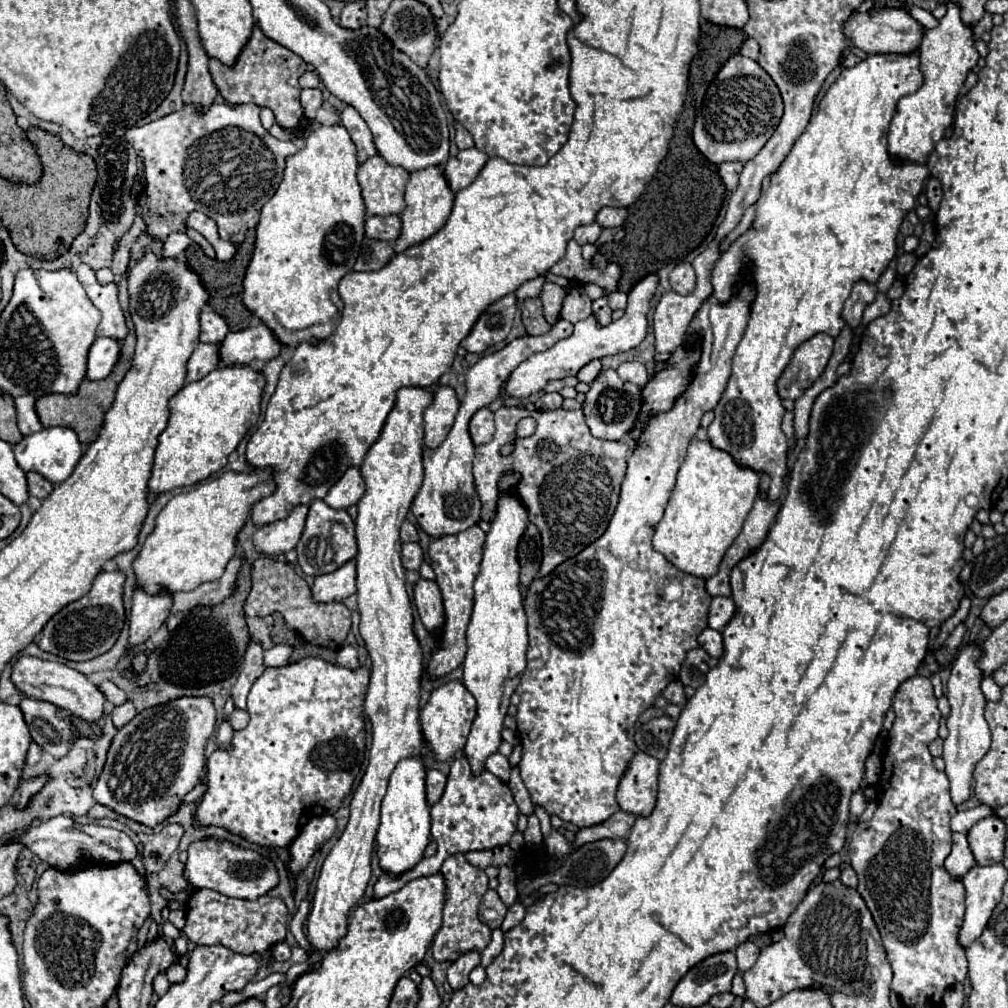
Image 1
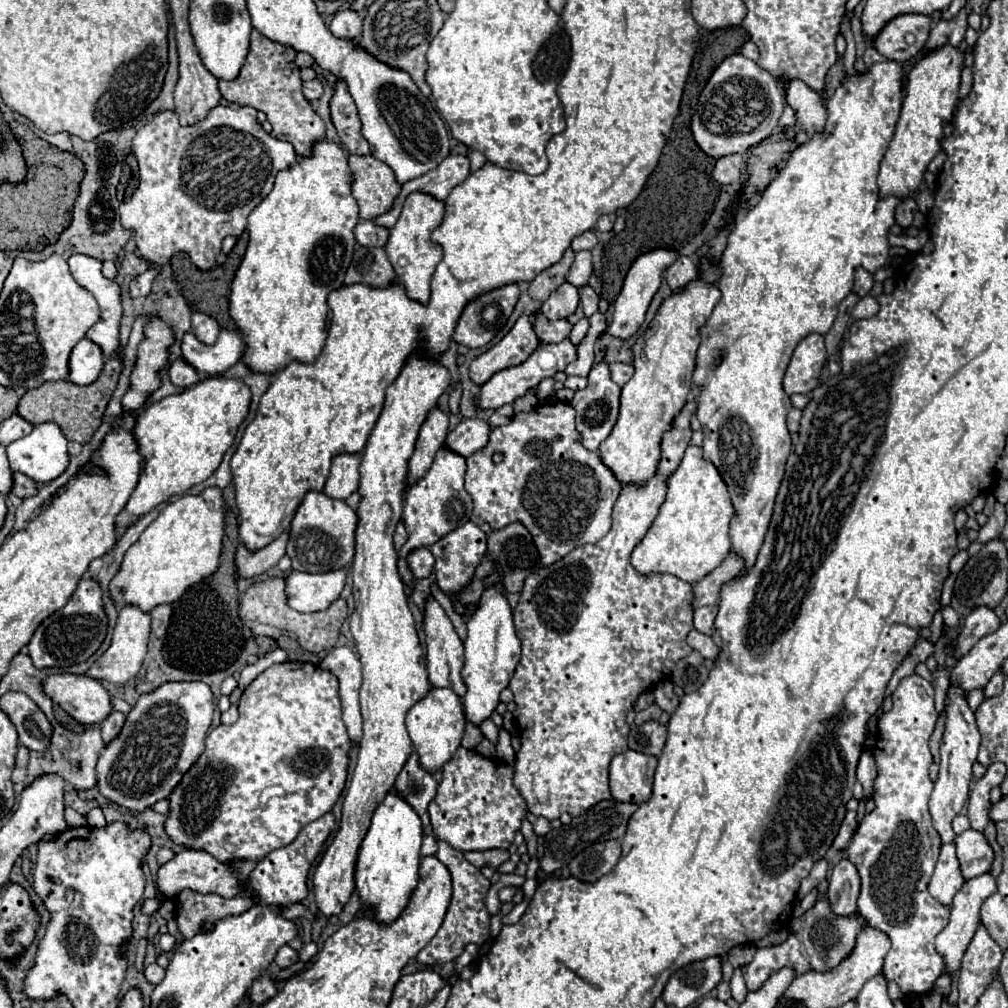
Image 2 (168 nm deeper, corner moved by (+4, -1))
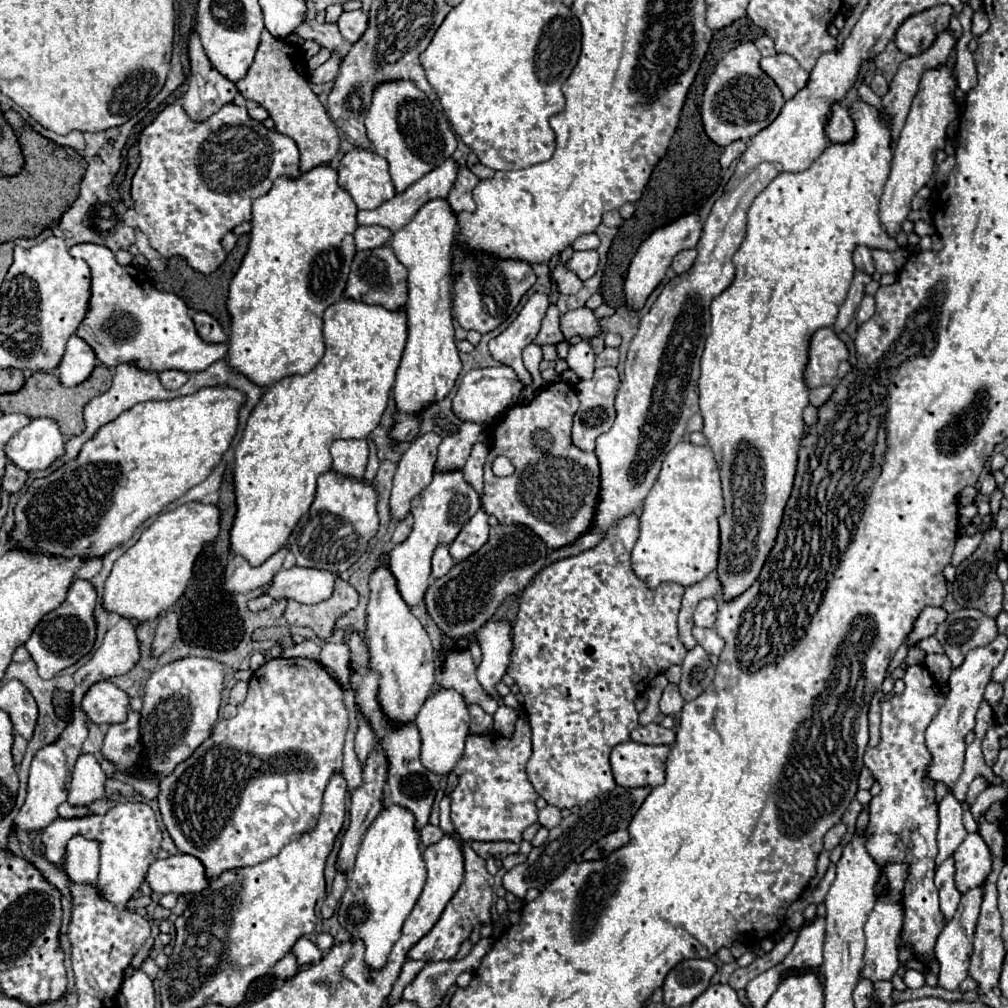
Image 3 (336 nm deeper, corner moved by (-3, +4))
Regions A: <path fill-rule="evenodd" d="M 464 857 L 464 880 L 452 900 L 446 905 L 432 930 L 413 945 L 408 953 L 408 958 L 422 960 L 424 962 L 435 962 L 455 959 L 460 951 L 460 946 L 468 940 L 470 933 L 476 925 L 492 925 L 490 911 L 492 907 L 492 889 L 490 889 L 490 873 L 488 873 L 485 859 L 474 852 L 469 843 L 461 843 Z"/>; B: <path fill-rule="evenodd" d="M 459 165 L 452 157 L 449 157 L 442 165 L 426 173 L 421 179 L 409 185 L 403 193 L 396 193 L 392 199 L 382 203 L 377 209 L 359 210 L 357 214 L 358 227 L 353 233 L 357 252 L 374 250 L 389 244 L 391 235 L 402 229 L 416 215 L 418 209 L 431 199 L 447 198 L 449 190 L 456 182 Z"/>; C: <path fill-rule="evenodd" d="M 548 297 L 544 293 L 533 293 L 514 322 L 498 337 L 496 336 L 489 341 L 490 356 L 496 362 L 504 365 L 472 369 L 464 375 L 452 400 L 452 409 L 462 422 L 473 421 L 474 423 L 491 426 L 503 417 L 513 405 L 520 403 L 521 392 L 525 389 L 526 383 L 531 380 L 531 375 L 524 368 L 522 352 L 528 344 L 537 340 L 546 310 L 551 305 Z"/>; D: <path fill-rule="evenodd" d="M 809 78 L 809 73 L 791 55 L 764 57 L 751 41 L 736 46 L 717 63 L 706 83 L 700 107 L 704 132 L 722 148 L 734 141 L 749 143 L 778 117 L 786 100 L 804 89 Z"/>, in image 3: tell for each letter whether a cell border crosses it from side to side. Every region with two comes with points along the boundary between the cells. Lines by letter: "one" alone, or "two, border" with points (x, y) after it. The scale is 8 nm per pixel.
A: one
B: two, border (359, 225), (375, 224), (385, 226), (392, 233)
C: two, border (504, 365), (507, 364), (525, 383)
D: two, border (762, 55), (759, 60), (759, 66), (775, 82), (785, 100)

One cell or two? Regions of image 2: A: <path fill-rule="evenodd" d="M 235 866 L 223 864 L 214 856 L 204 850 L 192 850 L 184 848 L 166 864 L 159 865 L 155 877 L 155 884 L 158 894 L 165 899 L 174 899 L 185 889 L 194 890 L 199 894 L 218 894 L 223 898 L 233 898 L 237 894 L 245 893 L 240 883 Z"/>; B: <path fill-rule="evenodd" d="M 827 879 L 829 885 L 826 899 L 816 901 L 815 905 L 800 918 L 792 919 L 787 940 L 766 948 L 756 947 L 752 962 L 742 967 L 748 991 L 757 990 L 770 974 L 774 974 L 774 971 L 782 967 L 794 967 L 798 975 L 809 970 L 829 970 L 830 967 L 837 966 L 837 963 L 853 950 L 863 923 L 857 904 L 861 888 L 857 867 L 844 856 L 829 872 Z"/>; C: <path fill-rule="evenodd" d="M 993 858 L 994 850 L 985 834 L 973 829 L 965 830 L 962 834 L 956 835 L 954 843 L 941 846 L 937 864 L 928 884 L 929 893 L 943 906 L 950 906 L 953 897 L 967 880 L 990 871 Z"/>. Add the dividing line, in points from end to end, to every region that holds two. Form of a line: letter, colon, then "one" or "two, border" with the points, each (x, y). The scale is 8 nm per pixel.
A: one
B: two, border (826, 898), (829, 910), (836, 916), (851, 916), (855, 912), (857, 913)
C: two, border (954, 843), (960, 873), (965, 881)

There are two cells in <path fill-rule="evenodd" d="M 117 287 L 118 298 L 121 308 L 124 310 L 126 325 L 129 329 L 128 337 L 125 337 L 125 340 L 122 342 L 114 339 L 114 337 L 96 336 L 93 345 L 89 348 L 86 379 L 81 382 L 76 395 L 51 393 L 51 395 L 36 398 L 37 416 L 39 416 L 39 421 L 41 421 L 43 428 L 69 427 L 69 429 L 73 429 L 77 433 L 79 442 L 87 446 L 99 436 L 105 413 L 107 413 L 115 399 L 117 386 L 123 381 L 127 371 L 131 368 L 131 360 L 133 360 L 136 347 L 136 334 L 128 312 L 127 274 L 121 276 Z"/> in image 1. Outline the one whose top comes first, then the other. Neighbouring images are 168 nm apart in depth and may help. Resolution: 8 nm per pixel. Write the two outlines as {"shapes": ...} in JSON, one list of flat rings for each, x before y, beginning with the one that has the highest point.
{"shapes":[[[127,274,121,276,120,281,117,284,118,287,118,298,120,301,121,308,124,310,126,316,126,325,129,329,128,337,122,342,121,354,119,356,119,362,113,368,113,371,105,379,92,381,85,379,81,382,81,386,78,389,76,395,64,395,58,393,51,393,51,395,44,395,43,397,36,398,36,410,37,416,39,416,39,421,43,428,48,427,69,427,77,433,77,438,81,444,93,443,97,436,99,436,99,430,101,430,103,424,103,418,105,413,111,407,115,395,117,392,117,386,123,381,127,371,131,368,131,360,133,360,133,355,136,347,136,334,134,331,134,326,132,319,130,319,130,313,128,312,128,284,127,284]],[[96,336,89,348,86,378,92,381,109,376,121,354,122,341,114,337]]]}

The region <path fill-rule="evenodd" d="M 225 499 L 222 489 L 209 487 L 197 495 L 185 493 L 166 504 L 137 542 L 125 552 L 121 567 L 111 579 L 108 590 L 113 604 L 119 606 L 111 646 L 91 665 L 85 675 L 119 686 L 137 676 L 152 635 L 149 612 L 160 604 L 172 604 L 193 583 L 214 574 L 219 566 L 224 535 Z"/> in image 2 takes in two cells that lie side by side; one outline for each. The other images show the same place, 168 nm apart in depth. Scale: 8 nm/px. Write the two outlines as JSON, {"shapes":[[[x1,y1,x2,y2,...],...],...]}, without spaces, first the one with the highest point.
{"shapes":[[[215,487,206,488,197,495,185,493,176,498,175,502,166,504,155,521,145,528,137,542,125,552,121,567,108,586,113,604,136,606,139,610,149,613,160,604,174,603,193,583,201,582,201,579,214,574,222,552,225,505,222,489]],[[122,605,119,606,118,614,111,646,107,647,103,655,97,658,85,672,85,675,90,678,96,678,107,685,109,685,108,682,116,682,117,687,137,676,148,650,150,635,152,635,151,617,148,613,139,610,136,606]]]}

